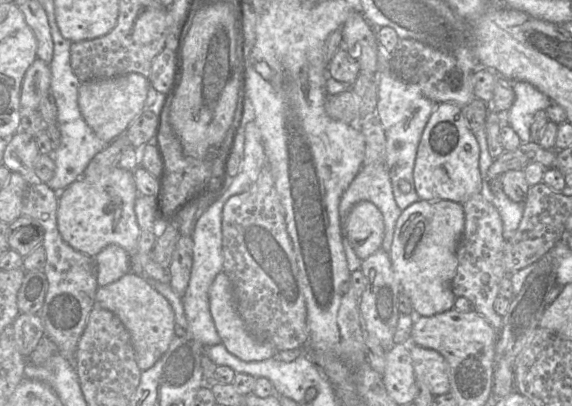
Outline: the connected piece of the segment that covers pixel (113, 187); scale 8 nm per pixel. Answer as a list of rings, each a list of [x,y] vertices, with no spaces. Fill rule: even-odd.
[[[118,166],[105,176],[100,176],[95,182],[88,182],[83,177],[77,179],[58,196],[56,218],[62,239],[74,250],[92,258],[110,244],[119,245],[129,255],[130,252],[135,251],[139,238],[139,227],[134,213],[134,202],[137,196],[133,172]]]

